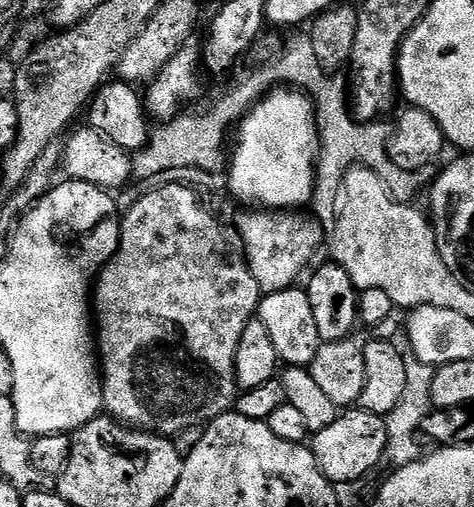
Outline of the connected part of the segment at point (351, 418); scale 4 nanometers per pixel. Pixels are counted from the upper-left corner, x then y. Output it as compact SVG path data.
M344 410L337 415L334 422L330 422L330 426L326 426L326 430L311 437L310 447L318 462L318 470L322 470L327 480L338 485L365 478L376 463L385 459L387 430L384 419L385 417L375 416L363 410Z

